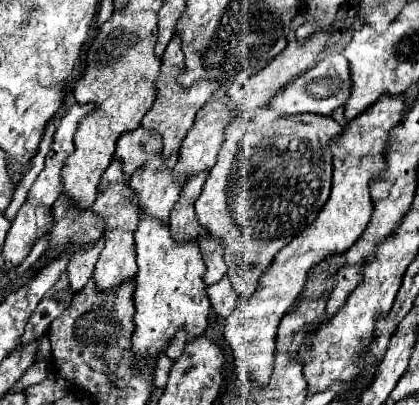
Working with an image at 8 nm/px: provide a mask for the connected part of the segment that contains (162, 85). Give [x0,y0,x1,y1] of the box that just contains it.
[143,34,219,166]

